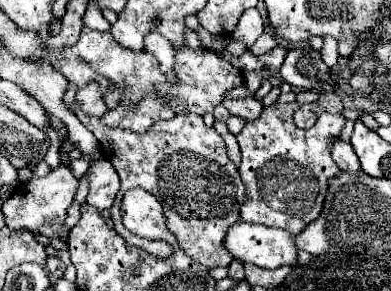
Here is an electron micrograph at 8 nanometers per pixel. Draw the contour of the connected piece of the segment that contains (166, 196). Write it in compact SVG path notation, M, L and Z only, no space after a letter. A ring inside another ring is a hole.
M74 102L74 114L98 138L104 156L108 154L108 160L120 176L122 186L112 204L112 220L114 230L120 232L126 242L136 246L136 242L130 240L130 234L124 234L120 216L122 196L126 190L140 186L158 198L164 208L168 230L176 234L190 258L206 268L228 266L232 262L232 254L226 252L224 246L224 236L240 216L238 212L240 204L246 200L246 188L238 168L226 154L224 138L214 126L206 126L204 118L198 114L184 114L172 120L158 120L144 134L136 134L124 128L108 128L98 116L84 114L78 102Z

